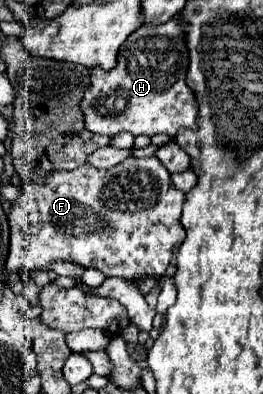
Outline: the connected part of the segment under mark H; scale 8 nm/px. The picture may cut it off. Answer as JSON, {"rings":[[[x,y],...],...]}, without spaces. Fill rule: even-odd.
{"rings":[[[176,17],[158,27],[138,27],[122,43],[118,63],[112,71],[92,69],[90,85],[80,101],[86,129],[108,137],[120,131],[148,137],[168,133],[174,137],[182,127],[196,127],[196,97],[184,83],[186,69],[188,49],[184,43],[184,25]]]}

